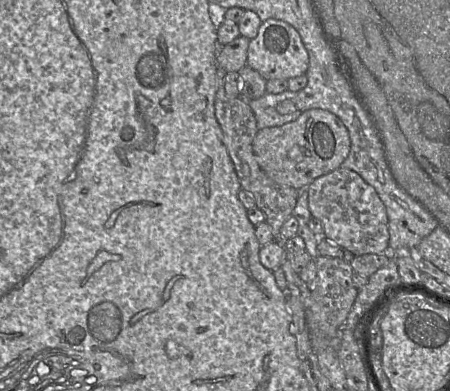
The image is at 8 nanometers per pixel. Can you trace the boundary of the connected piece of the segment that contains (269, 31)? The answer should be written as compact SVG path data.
M268 19L261 23L258 34L249 41L247 66L257 71L266 81L291 79L305 75L309 66L309 56L298 31L289 23Z

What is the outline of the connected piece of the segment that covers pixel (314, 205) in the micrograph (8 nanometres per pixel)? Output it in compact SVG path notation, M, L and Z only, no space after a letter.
M340 167L316 178L306 190L311 215L322 222L324 237L327 240L349 250L355 256L390 252L386 207L374 187L368 184L357 172Z

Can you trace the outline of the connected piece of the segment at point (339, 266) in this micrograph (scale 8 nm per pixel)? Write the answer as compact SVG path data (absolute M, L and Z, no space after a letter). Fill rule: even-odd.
M317 255L315 257L317 277L309 285L310 297L304 301L306 323L311 330L321 330L329 338L338 339L339 329L345 322L358 294L352 280L353 269L350 263L340 258Z

